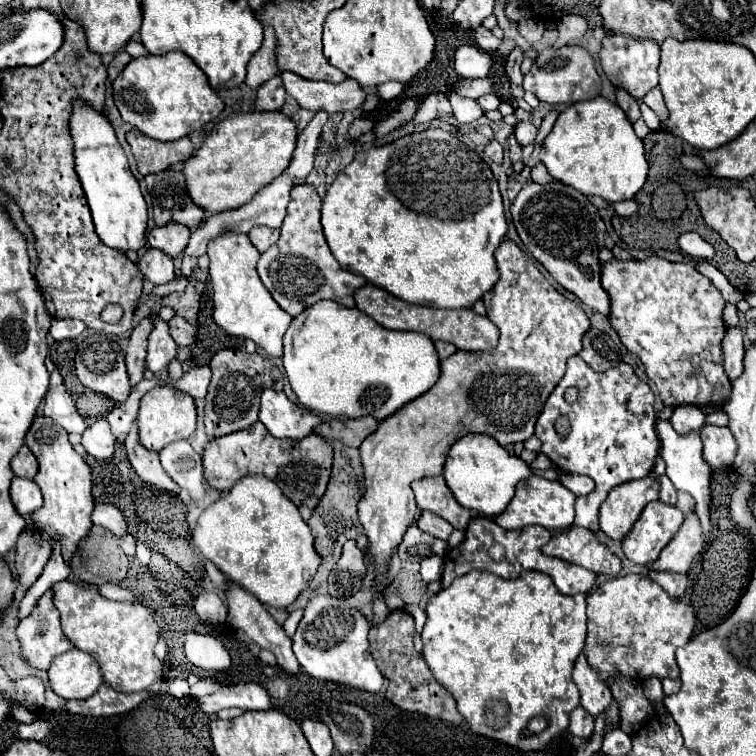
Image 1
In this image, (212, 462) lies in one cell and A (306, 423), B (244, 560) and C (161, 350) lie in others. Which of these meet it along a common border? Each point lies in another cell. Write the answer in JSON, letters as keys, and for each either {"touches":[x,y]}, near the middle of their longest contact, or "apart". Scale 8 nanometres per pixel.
{"A":{"touches":[280,437]},"B":{"touches":[269,481]},"C":"apart"}

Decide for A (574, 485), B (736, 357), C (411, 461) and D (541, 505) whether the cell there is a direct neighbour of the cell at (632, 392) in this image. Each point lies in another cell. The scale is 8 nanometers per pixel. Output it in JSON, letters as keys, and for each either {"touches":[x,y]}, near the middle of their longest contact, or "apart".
{"A":{"touches":[582,474]},"B":"apart","C":{"touches":[552,391]},"D":{"touches":[574,510]}}

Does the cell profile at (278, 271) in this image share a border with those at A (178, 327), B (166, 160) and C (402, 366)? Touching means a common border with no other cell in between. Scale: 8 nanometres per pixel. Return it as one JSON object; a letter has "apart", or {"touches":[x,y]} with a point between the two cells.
{"A":"apart","B":"apart","C":{"touches":[320,301]}}

